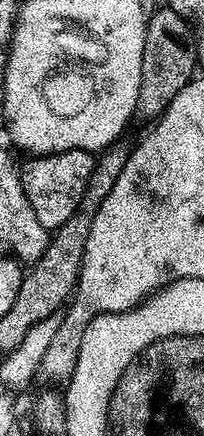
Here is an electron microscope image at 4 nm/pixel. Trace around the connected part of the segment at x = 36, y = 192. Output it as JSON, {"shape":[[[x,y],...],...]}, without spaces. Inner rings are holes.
{"shape":[[[66,150],[29,160],[32,161],[28,165],[25,163],[20,173],[26,198],[30,198],[30,206],[44,228],[60,228],[62,222],[66,222],[66,218],[70,218],[70,214],[78,210],[86,182],[90,182],[90,174],[96,170],[97,157],[86,150]]]}

